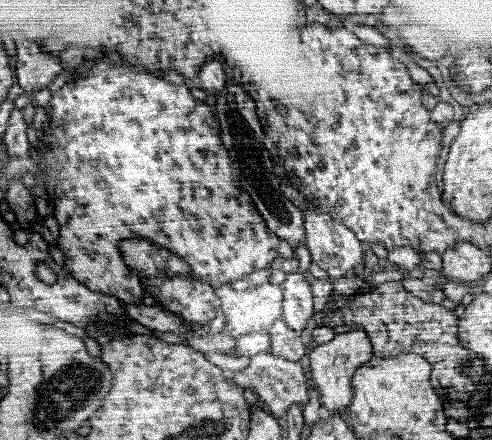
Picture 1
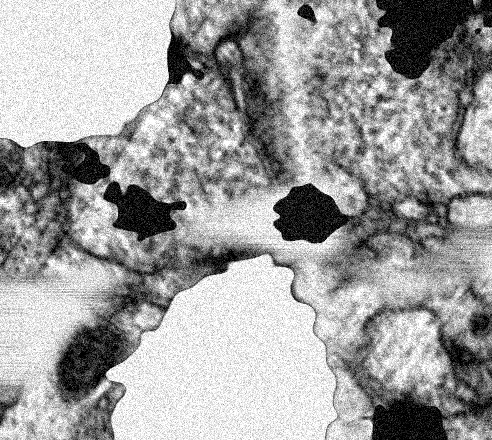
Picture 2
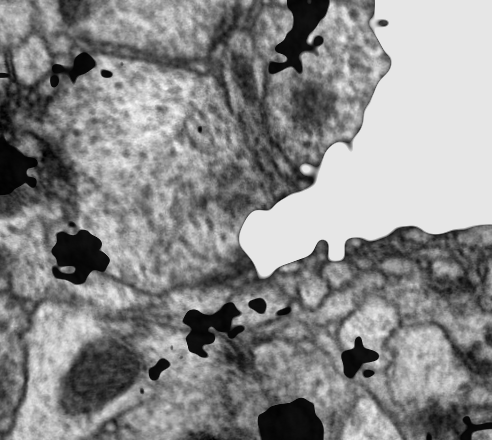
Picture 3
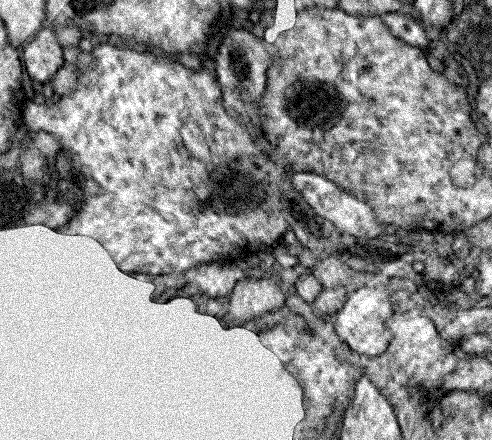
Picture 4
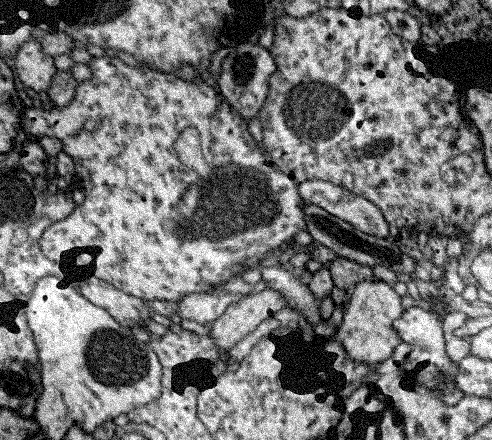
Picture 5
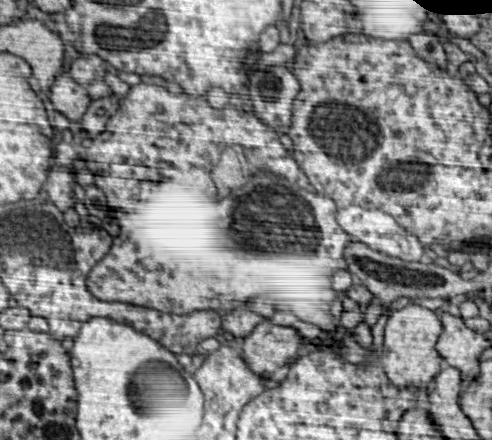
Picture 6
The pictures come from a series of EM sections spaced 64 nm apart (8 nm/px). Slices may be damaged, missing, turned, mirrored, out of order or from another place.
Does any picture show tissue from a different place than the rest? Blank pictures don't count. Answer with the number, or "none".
none

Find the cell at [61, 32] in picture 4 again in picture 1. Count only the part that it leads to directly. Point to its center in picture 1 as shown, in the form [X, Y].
[73, 57]

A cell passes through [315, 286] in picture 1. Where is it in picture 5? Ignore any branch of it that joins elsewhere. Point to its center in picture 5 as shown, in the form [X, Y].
[343, 272]

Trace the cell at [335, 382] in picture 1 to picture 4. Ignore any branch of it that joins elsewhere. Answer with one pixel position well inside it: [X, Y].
[361, 326]

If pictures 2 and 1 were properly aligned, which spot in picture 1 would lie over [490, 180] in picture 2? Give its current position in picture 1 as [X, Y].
[482, 227]

